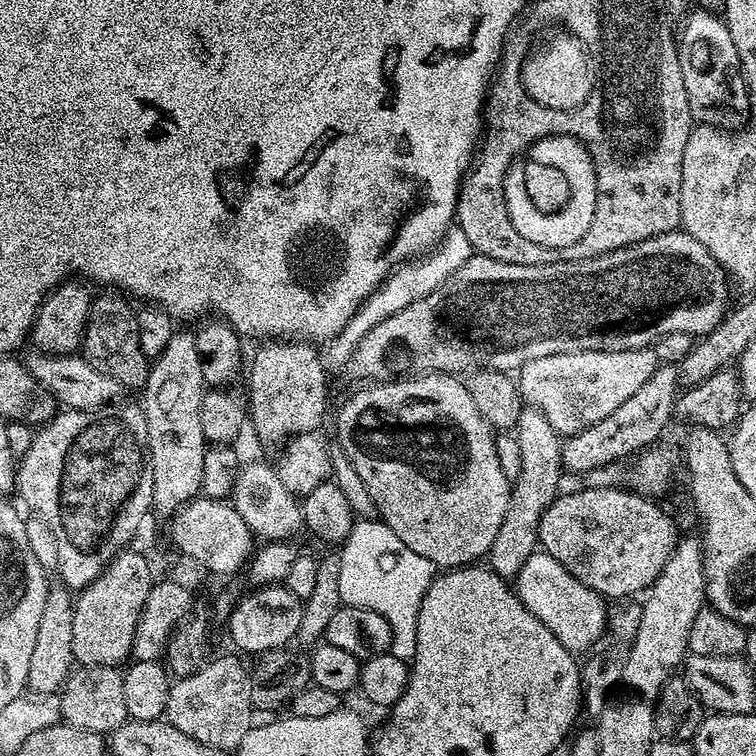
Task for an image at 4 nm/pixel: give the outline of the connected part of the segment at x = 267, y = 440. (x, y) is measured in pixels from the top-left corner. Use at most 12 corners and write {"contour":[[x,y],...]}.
{"contour":[[259,345],[246,416],[272,448],[328,412],[317,345]]}

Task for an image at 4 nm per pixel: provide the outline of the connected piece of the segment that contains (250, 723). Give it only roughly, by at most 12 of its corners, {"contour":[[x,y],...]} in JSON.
{"contour":[[209,659],[177,679],[168,723],[239,748],[254,726],[249,669]]}

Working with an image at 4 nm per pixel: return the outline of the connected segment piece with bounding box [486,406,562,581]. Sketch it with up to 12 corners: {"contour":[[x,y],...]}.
{"contour":[[525,407],[522,470],[486,557],[507,581],[537,551],[561,491],[562,437]]}

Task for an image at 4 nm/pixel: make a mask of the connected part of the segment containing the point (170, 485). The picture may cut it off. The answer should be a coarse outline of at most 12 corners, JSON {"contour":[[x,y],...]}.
{"contour":[[173,331],[142,389],[152,508],[201,495],[205,391]]}

